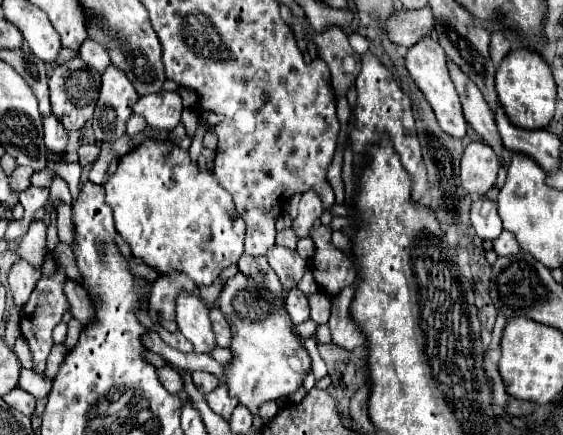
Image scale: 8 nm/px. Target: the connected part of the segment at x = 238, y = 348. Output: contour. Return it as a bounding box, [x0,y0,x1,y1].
[219,271,311,415]

